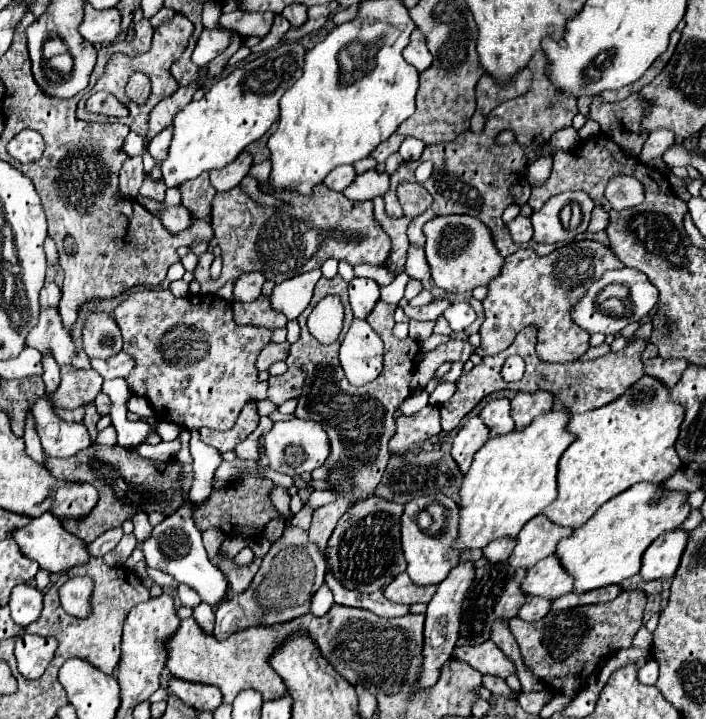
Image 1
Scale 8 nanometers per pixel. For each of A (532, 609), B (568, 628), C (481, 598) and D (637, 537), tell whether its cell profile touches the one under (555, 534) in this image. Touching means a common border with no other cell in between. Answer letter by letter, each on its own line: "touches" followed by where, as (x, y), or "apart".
A: apart
B: apart
C: touches (515, 566)
D: touches (562, 539)

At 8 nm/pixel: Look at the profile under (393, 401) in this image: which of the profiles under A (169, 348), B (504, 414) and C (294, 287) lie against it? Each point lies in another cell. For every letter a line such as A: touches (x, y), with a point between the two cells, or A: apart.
A: touches (267, 389)
B: apart
C: touches (301, 313)

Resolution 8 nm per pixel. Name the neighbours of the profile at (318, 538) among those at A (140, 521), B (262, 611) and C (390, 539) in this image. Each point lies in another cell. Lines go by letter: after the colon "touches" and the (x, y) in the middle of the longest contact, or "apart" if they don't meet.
A: apart
B: touches (314, 543)
C: touches (336, 523)

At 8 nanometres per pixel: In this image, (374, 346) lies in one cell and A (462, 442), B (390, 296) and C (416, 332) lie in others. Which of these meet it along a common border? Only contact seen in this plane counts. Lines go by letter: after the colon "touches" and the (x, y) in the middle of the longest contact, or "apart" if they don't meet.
A: apart
B: apart
C: apart

